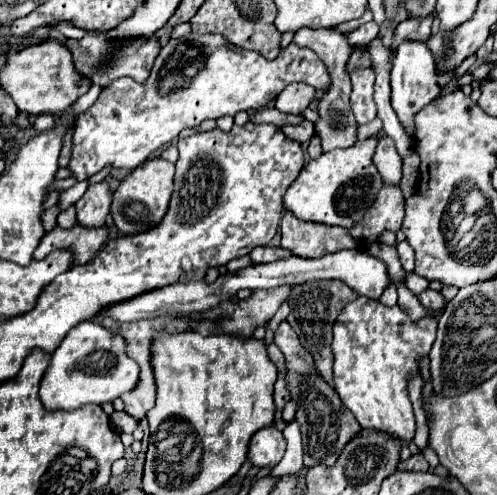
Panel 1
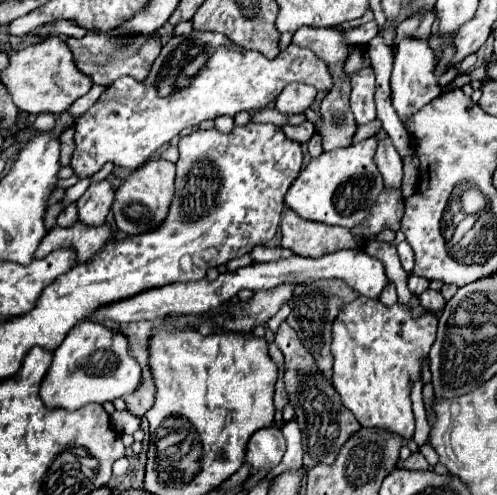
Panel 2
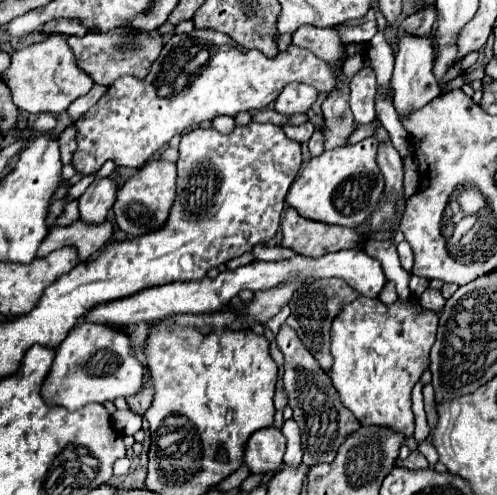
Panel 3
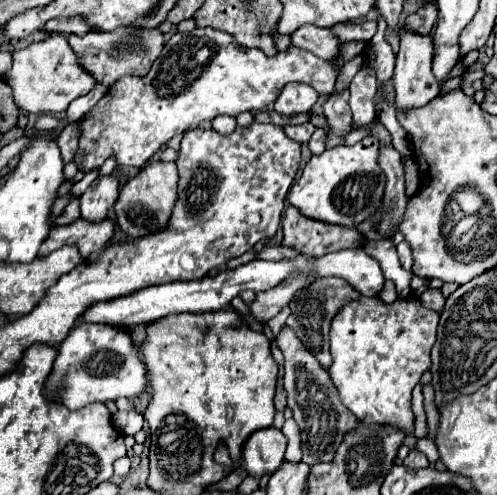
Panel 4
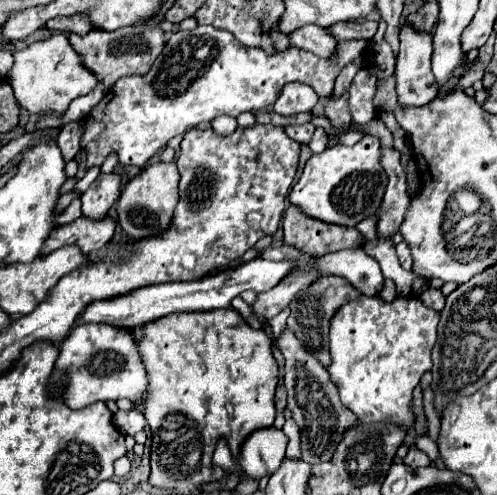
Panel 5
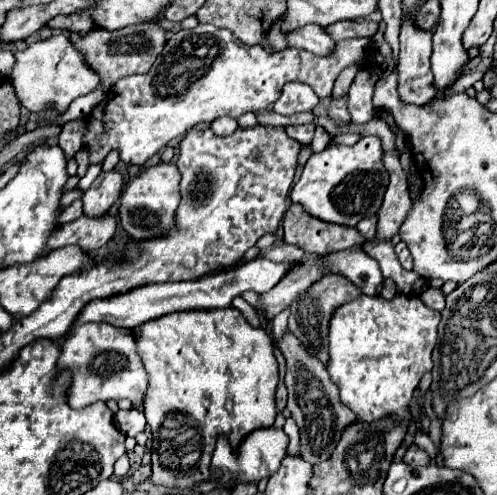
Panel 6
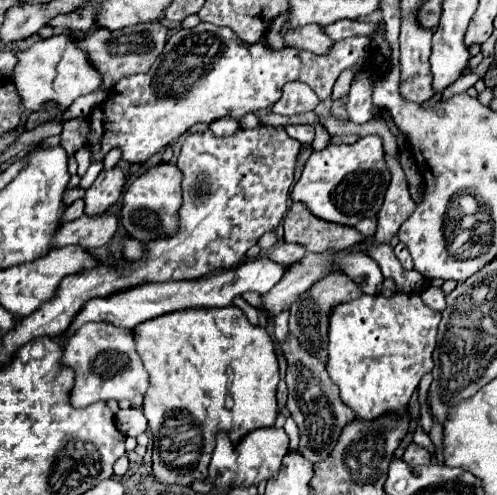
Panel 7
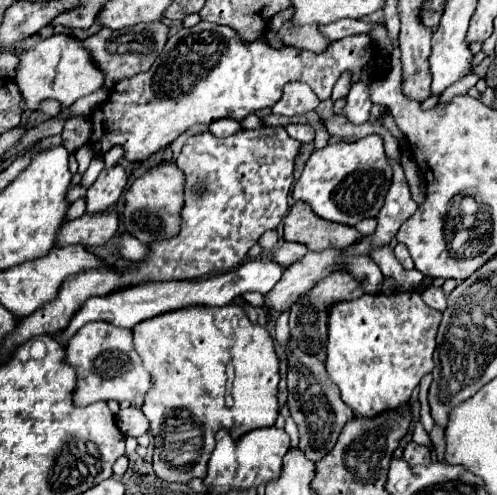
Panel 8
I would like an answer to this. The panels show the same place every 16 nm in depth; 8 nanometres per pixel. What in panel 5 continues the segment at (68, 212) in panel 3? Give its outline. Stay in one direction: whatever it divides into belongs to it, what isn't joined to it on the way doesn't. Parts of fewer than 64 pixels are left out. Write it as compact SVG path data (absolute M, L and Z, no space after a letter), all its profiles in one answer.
M72 200L70 206L56 218L56 224L68 224L68 222L74 222L76 218L80 218L80 200Z

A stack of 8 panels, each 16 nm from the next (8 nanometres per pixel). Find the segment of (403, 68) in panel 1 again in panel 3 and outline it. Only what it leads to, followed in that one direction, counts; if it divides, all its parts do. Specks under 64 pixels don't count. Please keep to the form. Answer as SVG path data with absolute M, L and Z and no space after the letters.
M404 36L404 40L400 40L398 52L396 52L396 60L394 60L392 80L390 80L392 82L390 84L392 86L392 106L396 108L400 118L406 118L414 110L420 110L422 106L426 106L430 100L440 96L440 92L442 92L446 82L450 82L452 78L463 74L459 62L449 70L448 76L438 80L436 76L432 76L432 56L434 56L434 50L430 46L430 38Z

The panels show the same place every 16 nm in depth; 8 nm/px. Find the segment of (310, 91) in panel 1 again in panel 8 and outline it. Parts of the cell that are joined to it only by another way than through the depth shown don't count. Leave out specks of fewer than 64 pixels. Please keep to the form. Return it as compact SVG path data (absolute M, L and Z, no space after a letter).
M290 82L284 86L284 94L272 106L272 112L282 114L282 116L296 116L296 114L304 114L304 112L314 110L318 104L320 104L320 100L308 84Z

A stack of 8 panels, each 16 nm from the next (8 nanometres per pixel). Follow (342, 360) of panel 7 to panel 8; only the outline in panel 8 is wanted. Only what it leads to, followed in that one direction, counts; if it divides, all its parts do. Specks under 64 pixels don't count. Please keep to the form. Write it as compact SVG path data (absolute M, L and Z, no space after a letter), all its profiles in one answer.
M394 292L392 296L372 294L360 302L336 304L328 318L328 360L330 380L340 388L344 404L358 416L374 418L386 410L400 410L408 404L412 390L424 374L432 372L432 352L442 314L428 308L420 292Z

